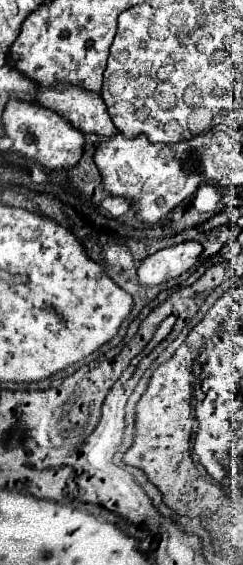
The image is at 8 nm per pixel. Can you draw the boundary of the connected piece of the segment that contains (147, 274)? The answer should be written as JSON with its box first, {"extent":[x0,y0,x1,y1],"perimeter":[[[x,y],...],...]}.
{"extent":[137,241,201,287],"perimeter":[[[187,241],[175,247],[161,249],[149,255],[141,267],[137,269],[137,277],[141,285],[155,287],[169,279],[175,279],[189,271],[201,255],[201,245],[197,241]]]}

